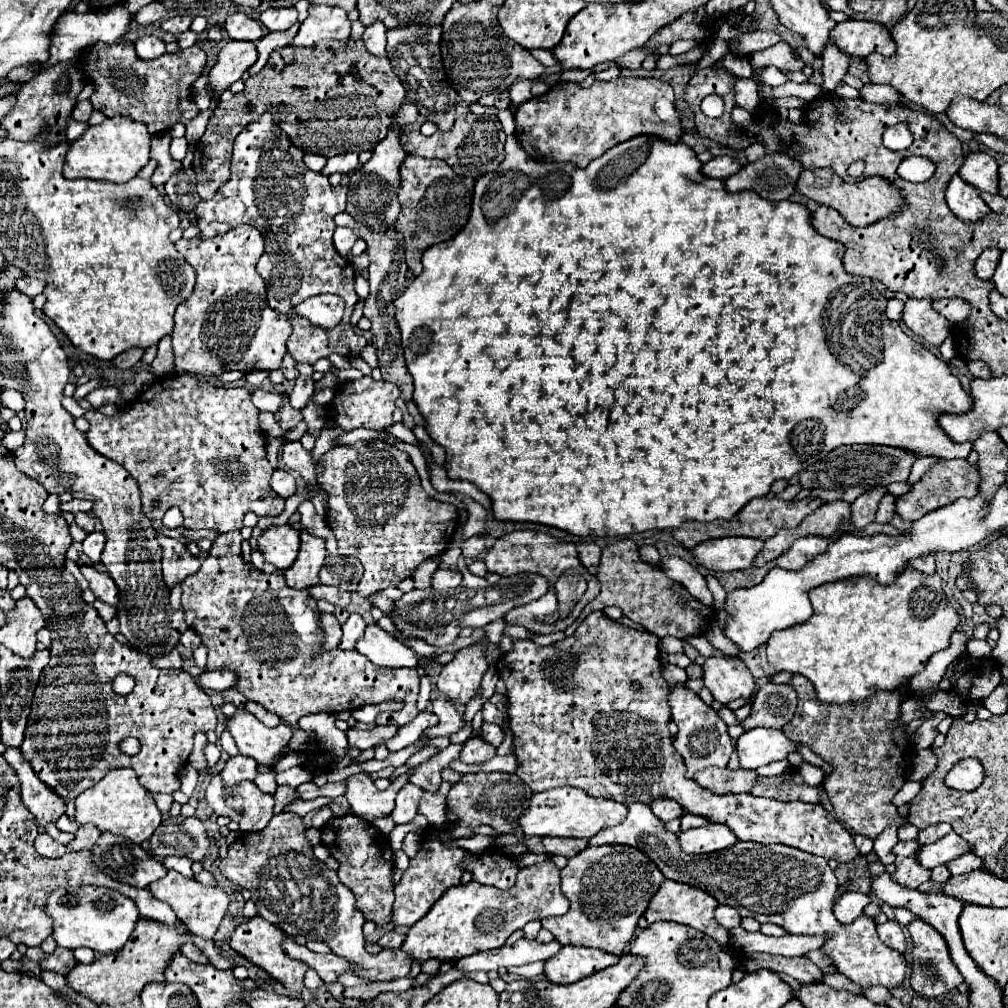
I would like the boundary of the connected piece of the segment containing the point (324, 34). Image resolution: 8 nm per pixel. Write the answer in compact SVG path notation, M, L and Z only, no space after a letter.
M310 4L308 18L300 24L300 30L294 38L294 46L314 46L318 40L334 38L346 40L350 36L350 20L340 8L326 4Z

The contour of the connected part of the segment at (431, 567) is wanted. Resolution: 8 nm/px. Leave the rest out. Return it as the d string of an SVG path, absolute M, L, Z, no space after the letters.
M424 560L418 570L412 574L412 580L414 580L414 588L422 588L422 590L428 590L430 588L430 578L432 574L436 572L438 568L438 562L436 560Z

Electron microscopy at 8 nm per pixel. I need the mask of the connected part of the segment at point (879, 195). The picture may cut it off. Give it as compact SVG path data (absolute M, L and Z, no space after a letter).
M818 168L818 170L802 170L798 182L796 182L796 192L822 204L828 208L834 208L840 212L840 216L852 224L852 226L868 226L874 224L876 220L888 216L888 212L896 212L898 208L904 206L902 198L898 198L898 190L884 178L880 176L870 176L864 178L856 184L850 184L842 180L834 170L830 168Z

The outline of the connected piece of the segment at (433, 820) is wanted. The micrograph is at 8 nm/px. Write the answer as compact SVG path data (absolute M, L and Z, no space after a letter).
M442 782L438 794L424 792L420 806L418 806L418 812L428 818L430 826L444 826L444 822L446 822L446 812L444 812L446 810L446 794L450 788L452 788L452 784Z

